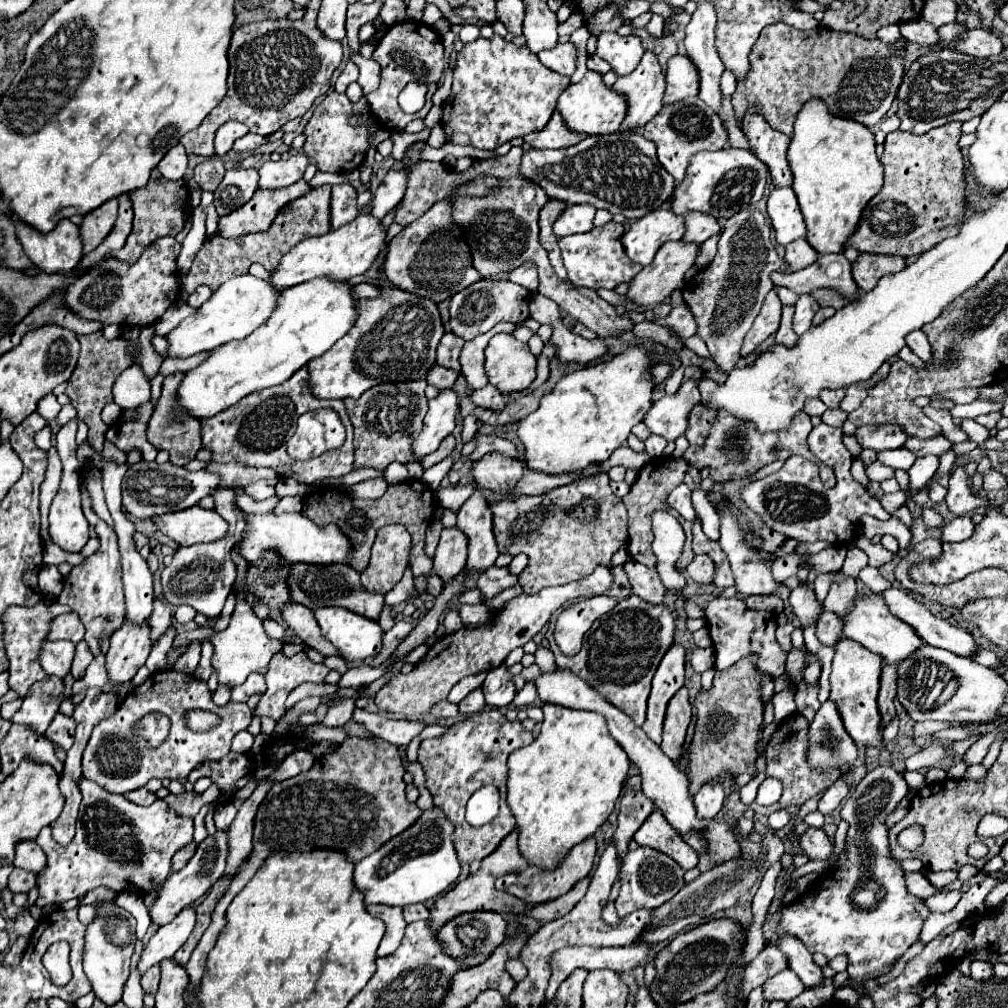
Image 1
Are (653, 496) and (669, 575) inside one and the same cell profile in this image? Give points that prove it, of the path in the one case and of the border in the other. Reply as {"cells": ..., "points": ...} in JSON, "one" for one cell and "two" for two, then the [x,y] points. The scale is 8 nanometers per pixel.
{"cells":"two","points":[[655,568],[657,558],[652,550],[654,539],[652,514],[655,511],[666,511],[673,514],[679,520]]}

